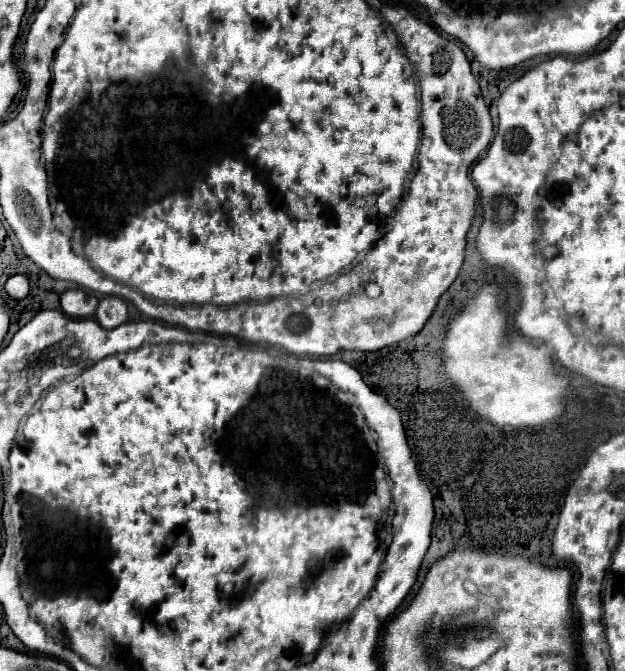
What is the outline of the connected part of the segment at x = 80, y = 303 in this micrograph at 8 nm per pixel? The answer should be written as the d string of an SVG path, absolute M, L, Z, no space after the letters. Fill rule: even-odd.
M70 289L62 293L60 303L62 303L62 311L70 317L92 317L100 299L94 293L82 289Z

